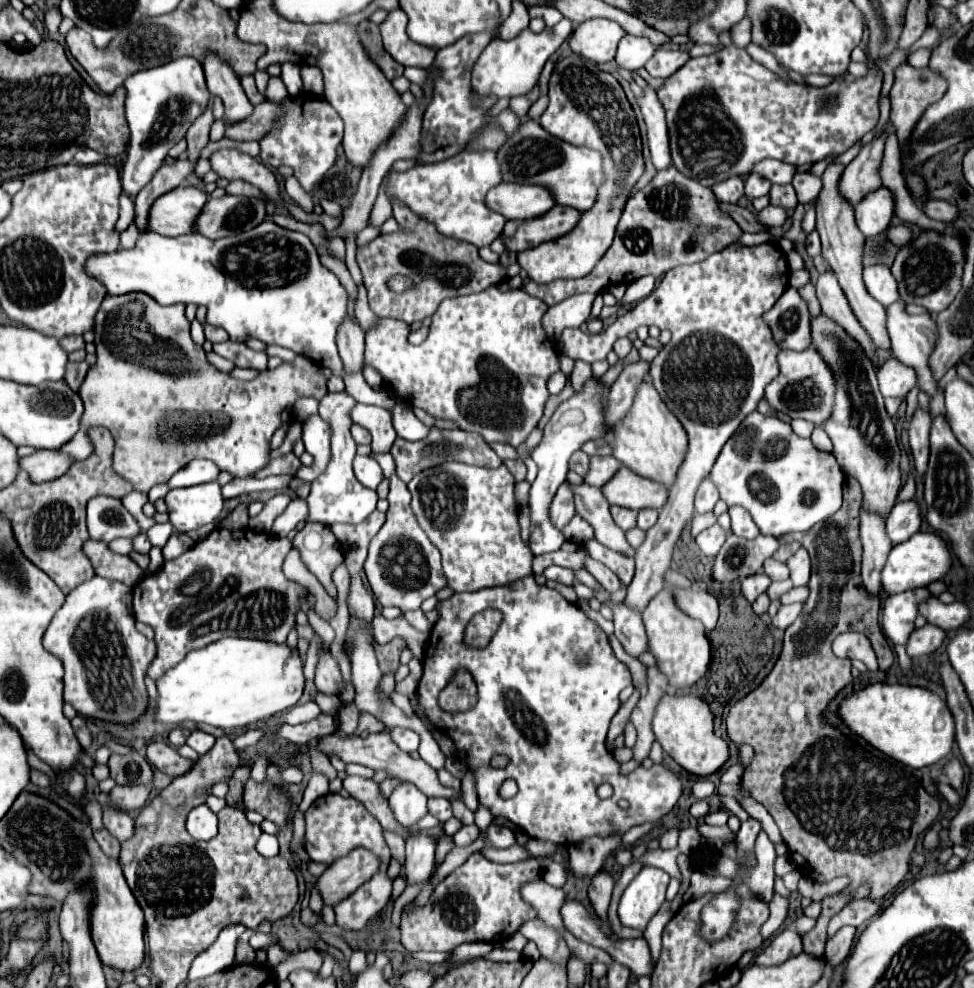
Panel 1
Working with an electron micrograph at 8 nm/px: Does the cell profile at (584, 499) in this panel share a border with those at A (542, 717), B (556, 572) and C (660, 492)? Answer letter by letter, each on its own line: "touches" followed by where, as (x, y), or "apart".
A: apart
B: apart
C: touches (605, 496)

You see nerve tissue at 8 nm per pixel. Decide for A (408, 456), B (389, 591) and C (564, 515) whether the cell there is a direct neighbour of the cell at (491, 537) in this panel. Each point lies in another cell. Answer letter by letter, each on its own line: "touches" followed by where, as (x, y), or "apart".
A: touches (455, 461)
B: touches (426, 534)
C: apart

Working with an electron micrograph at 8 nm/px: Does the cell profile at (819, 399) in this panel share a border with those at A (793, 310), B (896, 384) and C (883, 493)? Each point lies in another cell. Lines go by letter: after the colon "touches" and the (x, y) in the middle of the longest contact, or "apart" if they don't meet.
A: touches (795, 350)
B: apart
C: touches (832, 378)

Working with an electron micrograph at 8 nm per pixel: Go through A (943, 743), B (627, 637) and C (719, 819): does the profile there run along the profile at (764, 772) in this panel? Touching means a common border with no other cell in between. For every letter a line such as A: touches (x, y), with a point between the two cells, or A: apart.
A: touches (887, 754)
B: apart
C: apart

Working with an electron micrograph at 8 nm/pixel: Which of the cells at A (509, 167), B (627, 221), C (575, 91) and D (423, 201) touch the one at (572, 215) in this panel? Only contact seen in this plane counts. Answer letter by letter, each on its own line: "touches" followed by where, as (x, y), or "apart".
A: touches (570, 206)
B: apart
C: touches (554, 239)
D: touches (503, 228)

